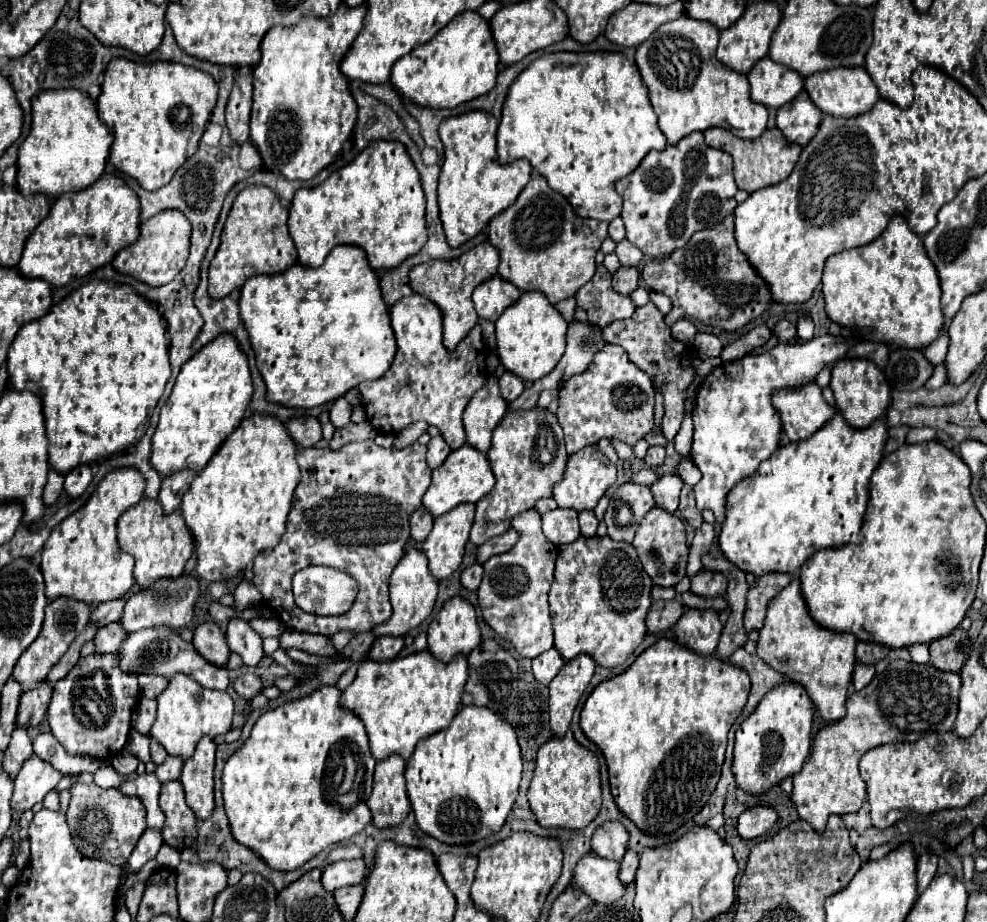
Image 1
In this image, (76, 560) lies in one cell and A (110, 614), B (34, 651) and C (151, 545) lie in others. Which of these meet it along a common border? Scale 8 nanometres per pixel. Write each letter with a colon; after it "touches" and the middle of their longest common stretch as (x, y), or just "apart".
A: touches (107, 601)
B: touches (74, 598)
C: touches (119, 542)

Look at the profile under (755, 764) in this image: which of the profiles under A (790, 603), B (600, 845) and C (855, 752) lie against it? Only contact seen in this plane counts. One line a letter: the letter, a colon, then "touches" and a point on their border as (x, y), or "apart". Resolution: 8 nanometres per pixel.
A: touches (805, 691)
B: apart
C: touches (805, 760)

